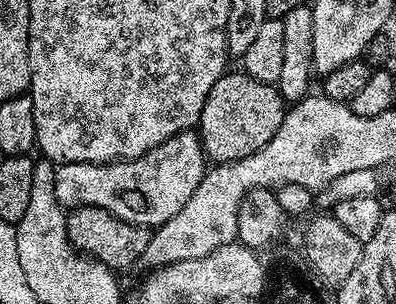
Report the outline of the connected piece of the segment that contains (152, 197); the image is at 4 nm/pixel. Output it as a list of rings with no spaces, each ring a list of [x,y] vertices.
[[[183,130],[139,158],[129,158],[125,162],[56,165],[55,191],[57,200],[65,208],[105,208],[105,212],[129,224],[158,228],[185,208],[185,200],[197,192],[197,184],[201,184],[208,169],[209,159],[203,152],[202,137],[191,130]]]

